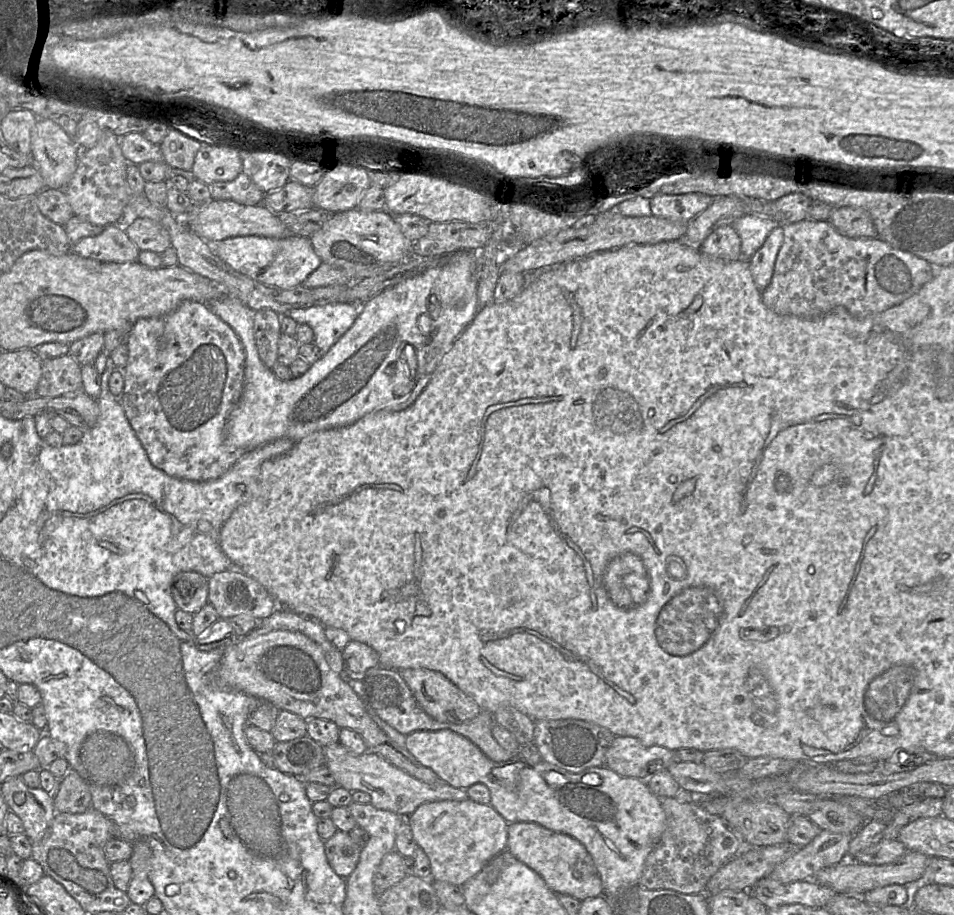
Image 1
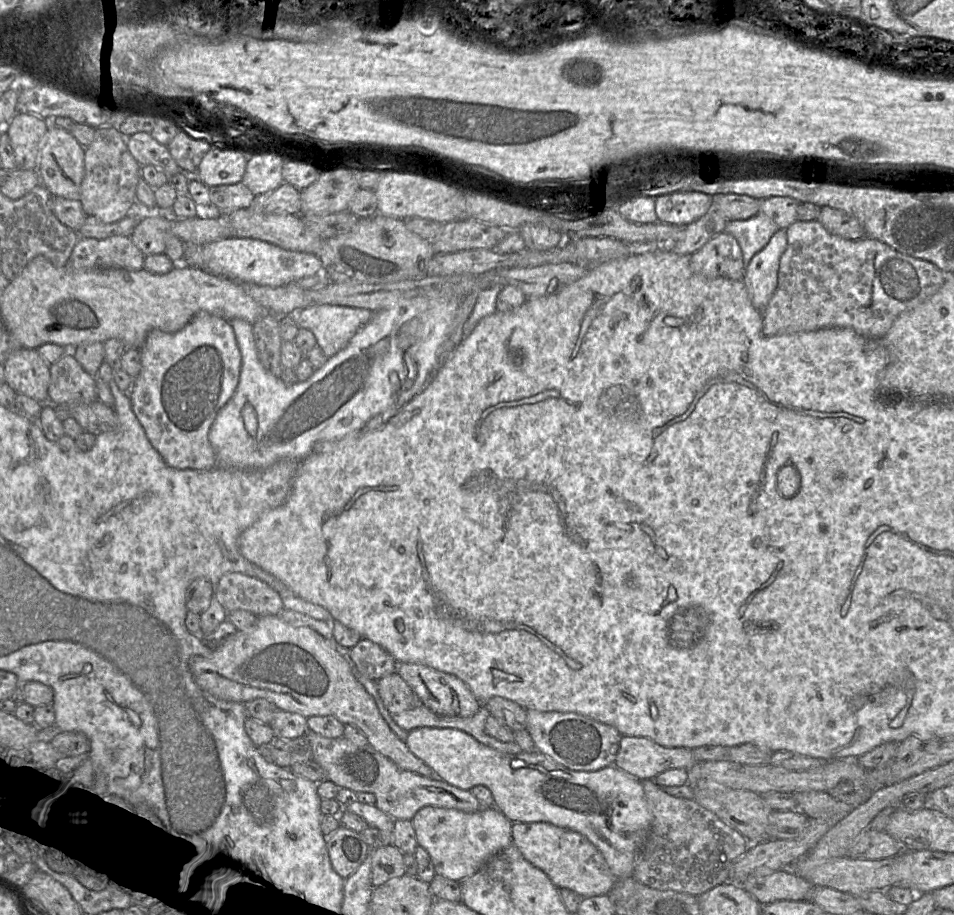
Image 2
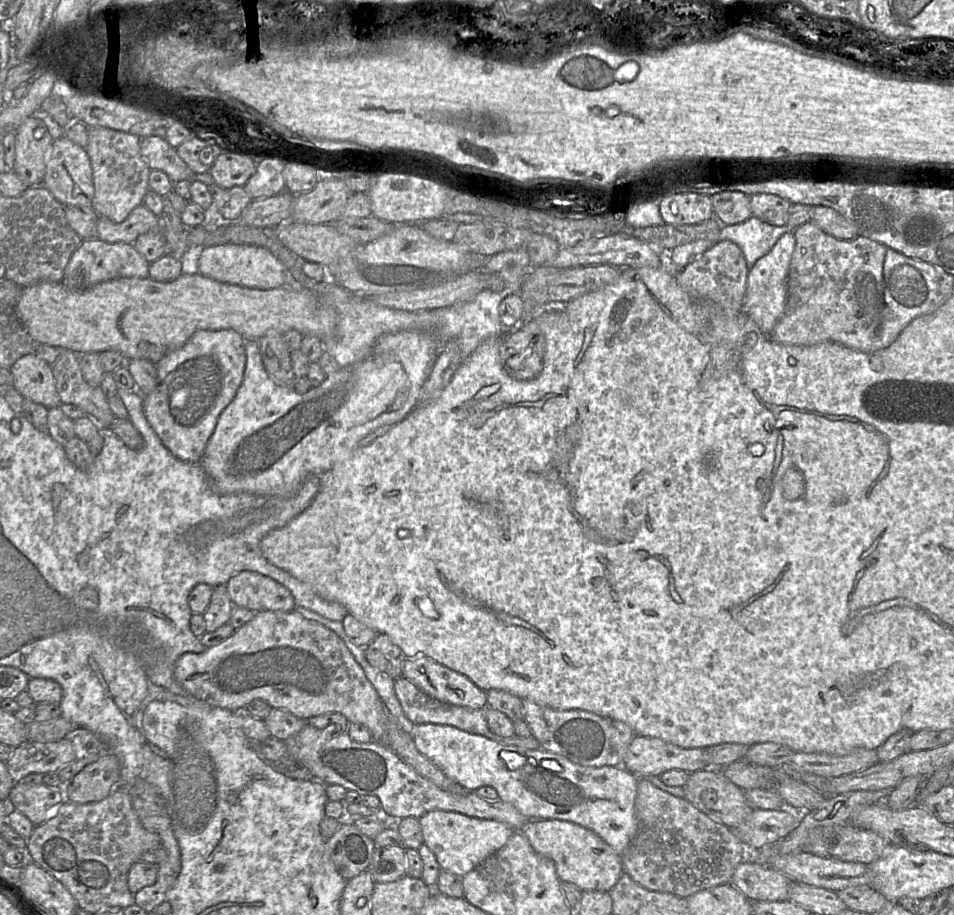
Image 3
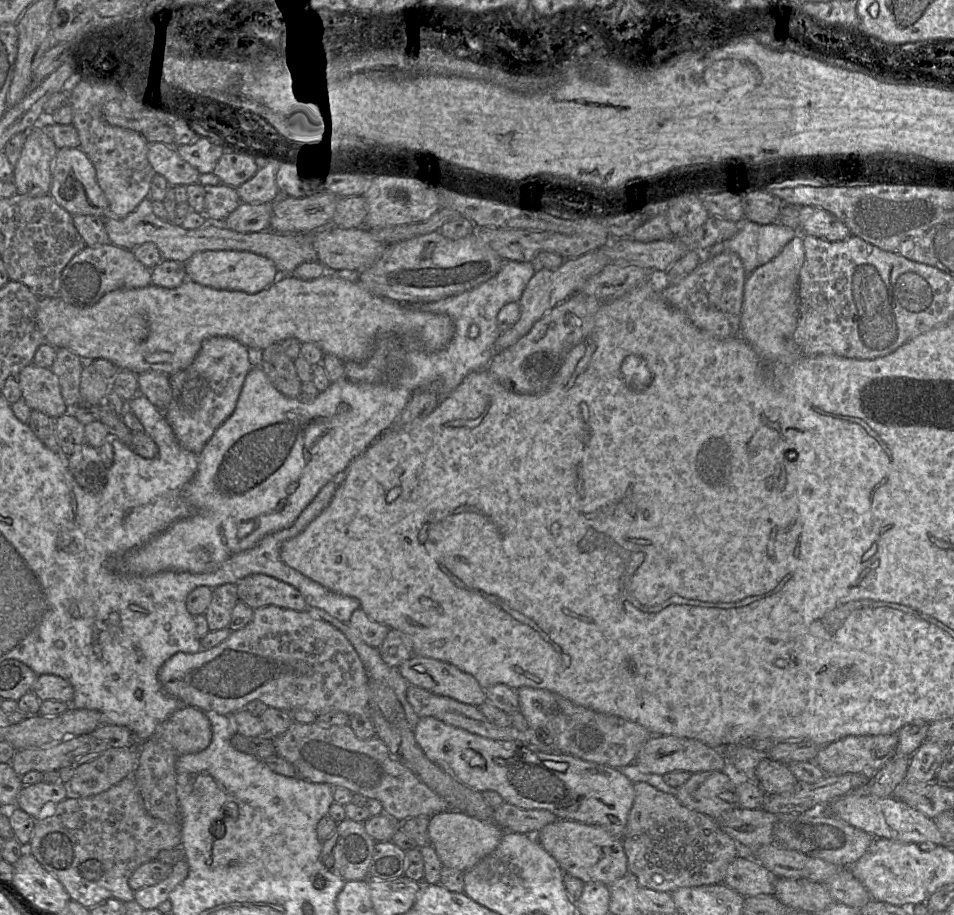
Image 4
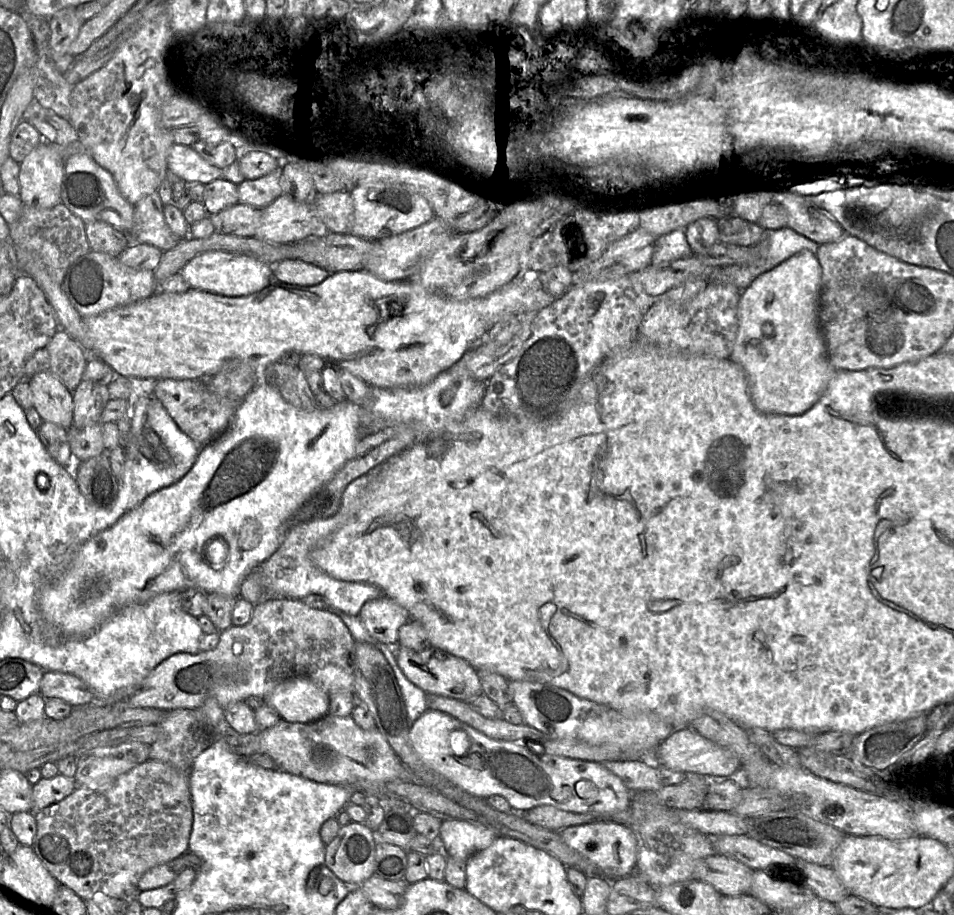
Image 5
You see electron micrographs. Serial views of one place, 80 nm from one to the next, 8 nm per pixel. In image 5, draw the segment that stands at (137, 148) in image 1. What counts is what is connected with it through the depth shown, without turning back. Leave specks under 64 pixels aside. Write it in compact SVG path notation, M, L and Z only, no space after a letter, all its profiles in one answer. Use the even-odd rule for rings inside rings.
M173 144L167 156L168 171L187 182L207 184L224 178L224 169L204 160L191 146Z

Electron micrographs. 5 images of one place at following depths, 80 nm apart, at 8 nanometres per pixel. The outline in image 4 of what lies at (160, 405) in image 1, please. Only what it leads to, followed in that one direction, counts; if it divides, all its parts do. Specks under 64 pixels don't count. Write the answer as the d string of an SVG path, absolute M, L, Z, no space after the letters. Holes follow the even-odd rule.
M213 336L202 343L194 361L185 369L169 376L172 399L163 412L180 444L199 455L216 429L233 412L247 374L255 365L253 353L237 340L226 336Z

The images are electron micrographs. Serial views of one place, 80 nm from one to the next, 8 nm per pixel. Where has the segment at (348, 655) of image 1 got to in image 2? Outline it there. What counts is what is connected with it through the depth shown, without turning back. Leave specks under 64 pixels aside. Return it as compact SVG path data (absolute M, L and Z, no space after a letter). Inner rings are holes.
M367 638L350 649L350 659L358 674L376 681L396 673L398 668L398 662L387 650Z

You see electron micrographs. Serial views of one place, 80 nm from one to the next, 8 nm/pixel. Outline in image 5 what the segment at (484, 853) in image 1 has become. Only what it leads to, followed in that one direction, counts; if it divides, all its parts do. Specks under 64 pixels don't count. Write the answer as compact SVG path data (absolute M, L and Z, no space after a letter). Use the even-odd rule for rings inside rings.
M448 818L442 820L438 836L443 842L443 853L446 857L466 862L474 853L489 847L498 835L483 823Z

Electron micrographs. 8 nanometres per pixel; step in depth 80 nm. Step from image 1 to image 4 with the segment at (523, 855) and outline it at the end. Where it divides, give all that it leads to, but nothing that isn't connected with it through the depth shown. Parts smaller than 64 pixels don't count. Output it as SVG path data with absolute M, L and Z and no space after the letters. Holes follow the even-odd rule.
M557 820L544 826L535 838L555 859L564 874L574 876L584 883L601 882L610 886L628 873L622 837L611 834L601 826Z

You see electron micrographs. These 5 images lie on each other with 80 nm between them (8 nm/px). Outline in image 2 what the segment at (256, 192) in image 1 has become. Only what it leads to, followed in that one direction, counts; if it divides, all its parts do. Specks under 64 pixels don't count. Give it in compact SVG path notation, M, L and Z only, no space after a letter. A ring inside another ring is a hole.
M238 182L230 185L209 187L211 196L211 209L202 211L212 215L229 215L233 211L250 207L255 195L251 190Z

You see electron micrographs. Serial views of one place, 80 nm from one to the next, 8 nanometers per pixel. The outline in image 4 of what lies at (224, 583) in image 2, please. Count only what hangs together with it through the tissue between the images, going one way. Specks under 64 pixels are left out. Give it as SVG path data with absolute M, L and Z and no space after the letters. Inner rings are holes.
M253 574L236 583L238 598L252 609L274 605L295 611L313 608L307 605L293 586L264 574Z

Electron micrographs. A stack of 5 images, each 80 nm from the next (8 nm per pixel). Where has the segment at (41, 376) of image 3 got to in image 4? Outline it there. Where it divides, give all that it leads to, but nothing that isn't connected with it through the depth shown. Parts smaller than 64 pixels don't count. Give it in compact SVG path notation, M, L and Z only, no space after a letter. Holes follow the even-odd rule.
M30 363L20 371L17 378L22 398L32 410L38 410L52 418L68 413L59 379L50 368Z

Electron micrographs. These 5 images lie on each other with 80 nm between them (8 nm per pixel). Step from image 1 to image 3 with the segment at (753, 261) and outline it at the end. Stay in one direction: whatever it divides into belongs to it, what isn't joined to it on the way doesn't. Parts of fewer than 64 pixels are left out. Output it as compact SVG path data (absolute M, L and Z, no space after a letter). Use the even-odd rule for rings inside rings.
M793 231L784 233L763 257L749 269L743 311L766 335L771 335L775 325L783 316L787 301L787 279L792 254L795 249Z

